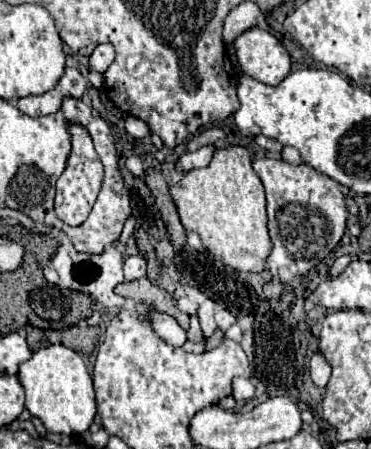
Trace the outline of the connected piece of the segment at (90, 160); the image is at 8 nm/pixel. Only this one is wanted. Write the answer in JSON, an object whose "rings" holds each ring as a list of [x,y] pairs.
{"rings":[[[69,126],[69,134],[73,138],[73,152],[69,156],[69,164],[65,168],[65,172],[59,176],[57,180],[57,196],[55,196],[55,212],[57,216],[69,224],[69,226],[79,226],[87,220],[97,194],[101,190],[101,182],[103,182],[103,166],[99,156],[93,150],[93,142],[89,138],[89,134],[85,132],[85,128],[81,126]]]}

